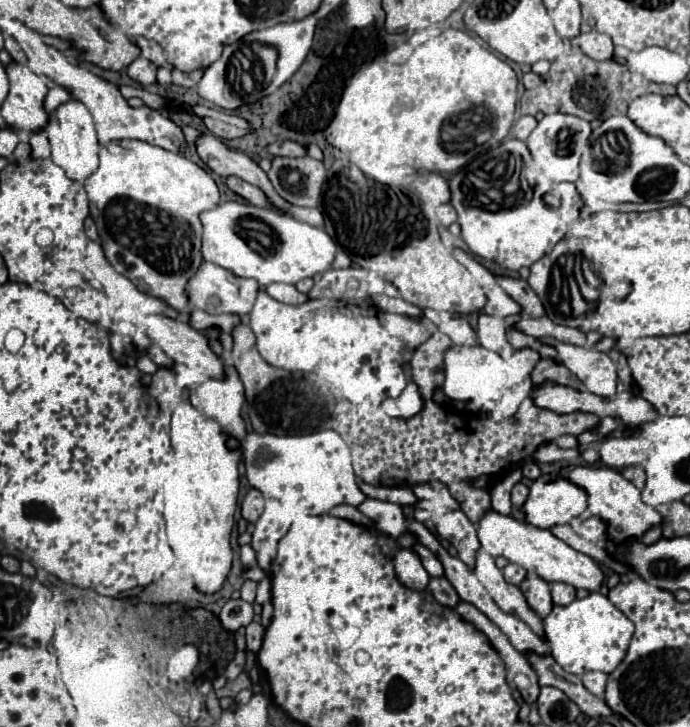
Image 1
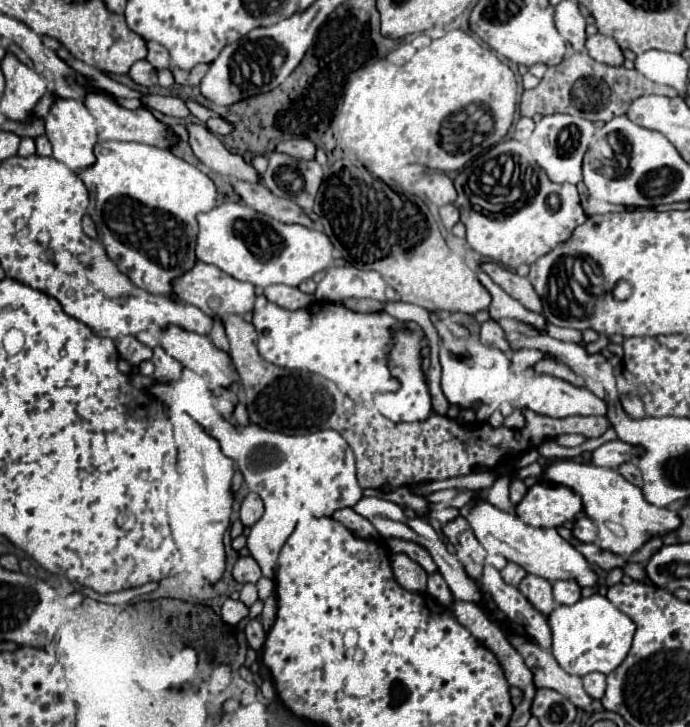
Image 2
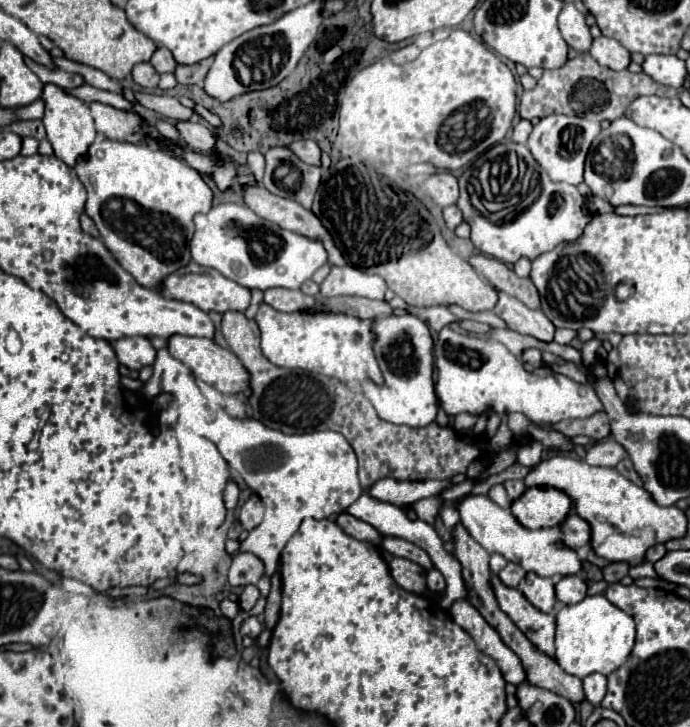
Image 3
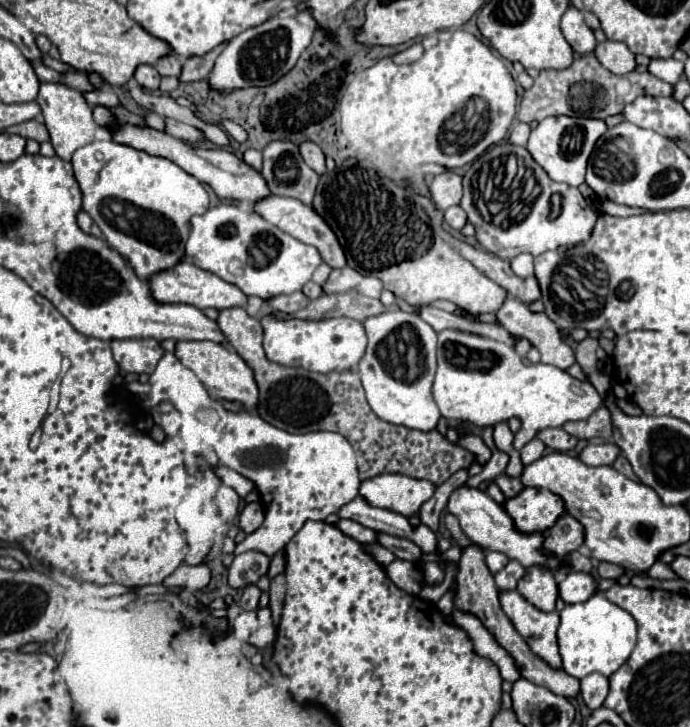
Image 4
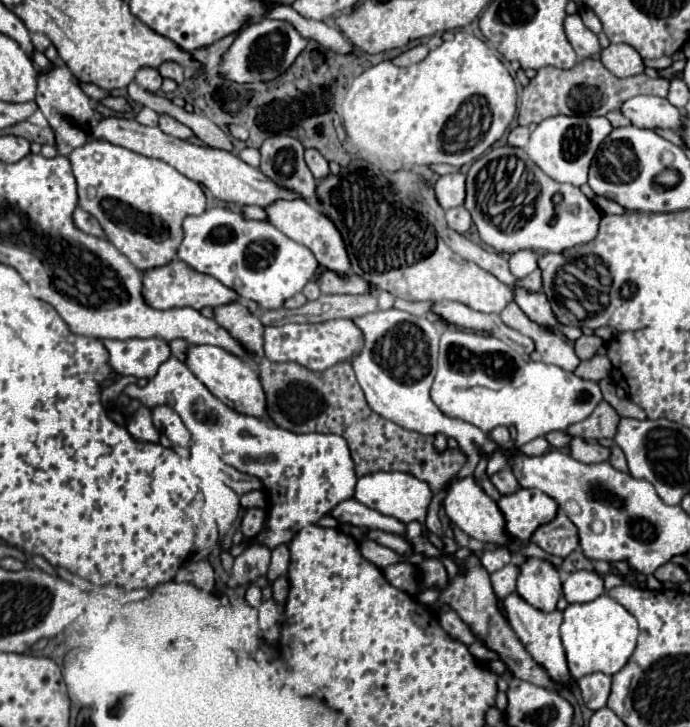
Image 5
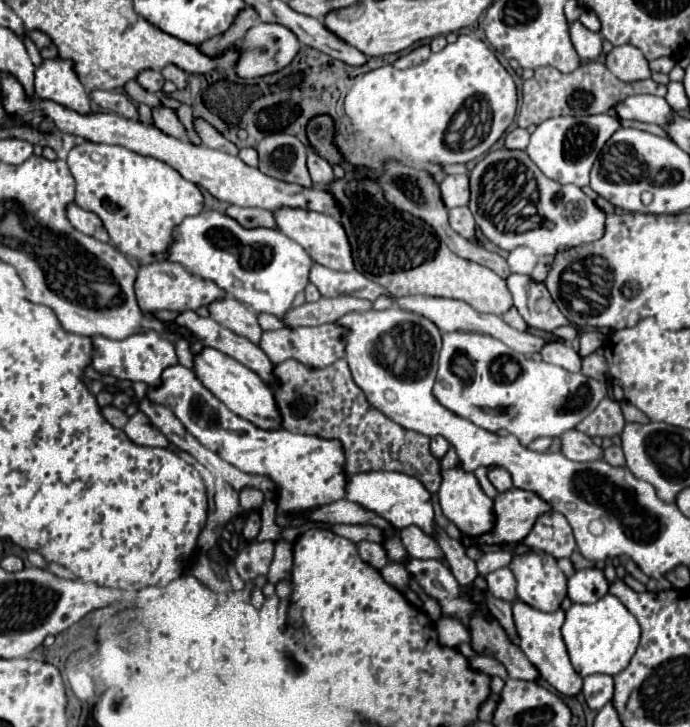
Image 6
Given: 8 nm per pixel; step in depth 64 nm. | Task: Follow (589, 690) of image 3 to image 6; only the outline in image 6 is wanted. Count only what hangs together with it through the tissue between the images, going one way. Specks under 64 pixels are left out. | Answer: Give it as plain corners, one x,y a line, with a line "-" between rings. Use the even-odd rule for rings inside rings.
592,674
584,678
582,688
584,700
592,710
600,710
604,704
608,704
614,696
614,678
606,674

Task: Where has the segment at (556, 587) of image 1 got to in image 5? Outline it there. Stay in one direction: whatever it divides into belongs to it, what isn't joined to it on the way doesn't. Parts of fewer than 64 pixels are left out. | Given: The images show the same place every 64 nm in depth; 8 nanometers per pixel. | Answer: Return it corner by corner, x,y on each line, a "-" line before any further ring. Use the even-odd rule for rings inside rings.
578,570
572,572
566,580
564,580
564,598
570,604
584,604
584,602
592,602
598,596
602,596
604,590
604,580
598,572
588,572
588,570

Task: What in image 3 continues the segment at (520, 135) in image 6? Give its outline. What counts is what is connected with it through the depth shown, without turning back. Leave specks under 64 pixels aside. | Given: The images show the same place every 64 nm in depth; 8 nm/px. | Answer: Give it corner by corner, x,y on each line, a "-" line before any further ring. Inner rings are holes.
520,120
512,130
512,140
518,144
524,144
532,132
532,124
528,120

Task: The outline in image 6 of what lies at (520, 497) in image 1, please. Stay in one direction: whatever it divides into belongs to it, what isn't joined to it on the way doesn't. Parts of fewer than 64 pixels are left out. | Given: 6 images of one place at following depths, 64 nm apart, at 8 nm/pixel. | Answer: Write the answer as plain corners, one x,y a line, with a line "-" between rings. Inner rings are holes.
490,468
488,470
488,480
494,484
494,488
498,492
504,492
504,490
514,488
512,486
512,478
510,478
510,474
504,468

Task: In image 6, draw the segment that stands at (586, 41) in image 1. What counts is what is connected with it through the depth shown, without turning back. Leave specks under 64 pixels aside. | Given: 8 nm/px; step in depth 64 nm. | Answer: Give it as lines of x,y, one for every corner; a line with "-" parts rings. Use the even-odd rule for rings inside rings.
630,44
616,46
606,56
606,66
622,82
638,82
652,76
644,54
636,46
630,46

